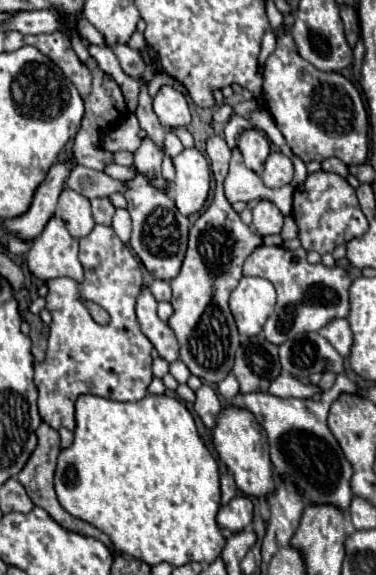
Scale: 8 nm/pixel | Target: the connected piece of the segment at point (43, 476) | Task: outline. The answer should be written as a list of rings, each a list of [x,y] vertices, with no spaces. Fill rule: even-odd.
[[[42,422],[42,426],[38,428],[36,434],[38,434],[38,446],[36,446],[36,450],[32,452],[30,460],[26,462],[26,466],[22,468],[22,472],[18,474],[18,480],[20,480],[22,486],[26,488],[28,496],[32,498],[32,502],[34,502],[36,506],[44,508],[62,528],[66,528],[66,530],[70,530],[70,532],[78,532],[78,534],[82,534],[82,536],[92,536],[92,538],[100,540],[102,544],[106,544],[106,546],[110,548],[112,542],[110,542],[110,538],[108,538],[104,532],[100,532],[98,528],[94,528],[94,526],[88,524],[88,522],[82,522],[82,520],[70,516],[70,514],[60,506],[60,502],[58,502],[58,498],[56,498],[56,492],[54,492],[54,468],[56,468],[56,458],[58,458],[58,454],[60,454],[60,438],[58,438],[58,432],[52,430],[48,424]]]

